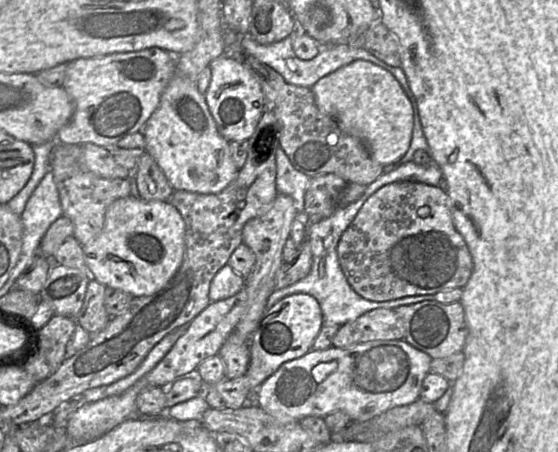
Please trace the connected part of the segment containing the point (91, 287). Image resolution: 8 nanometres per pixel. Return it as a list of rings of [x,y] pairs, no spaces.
[[[91,278],[83,299],[83,306],[76,317],[80,324],[91,335],[102,330],[110,321],[105,305],[106,286]]]

